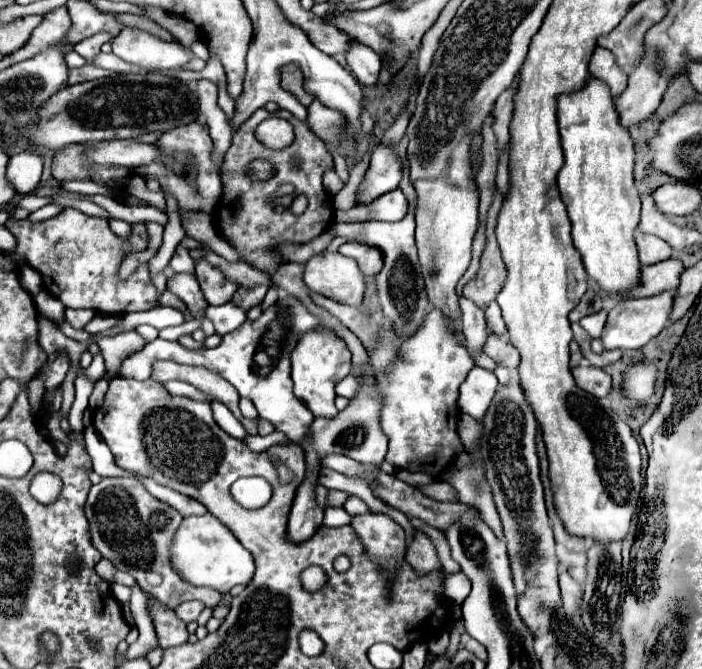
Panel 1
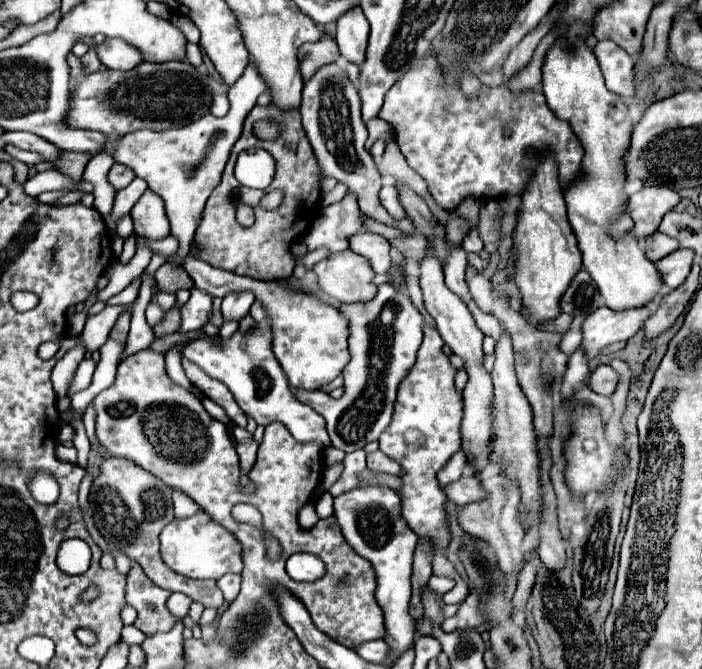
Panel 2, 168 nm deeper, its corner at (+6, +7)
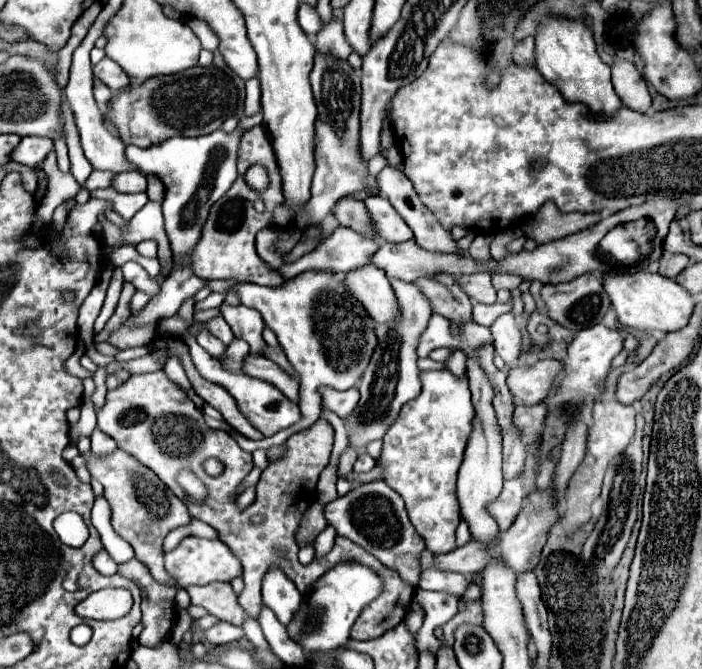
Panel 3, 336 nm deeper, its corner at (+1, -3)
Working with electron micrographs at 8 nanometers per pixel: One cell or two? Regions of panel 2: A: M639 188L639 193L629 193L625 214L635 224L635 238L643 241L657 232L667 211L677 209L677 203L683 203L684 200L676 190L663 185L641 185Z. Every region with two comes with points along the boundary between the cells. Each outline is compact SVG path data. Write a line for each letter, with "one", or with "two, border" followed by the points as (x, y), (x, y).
A: one

